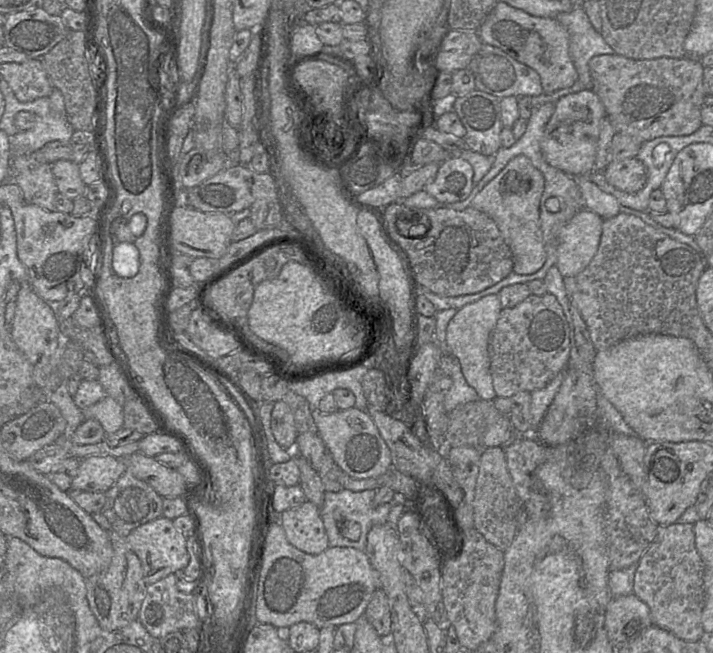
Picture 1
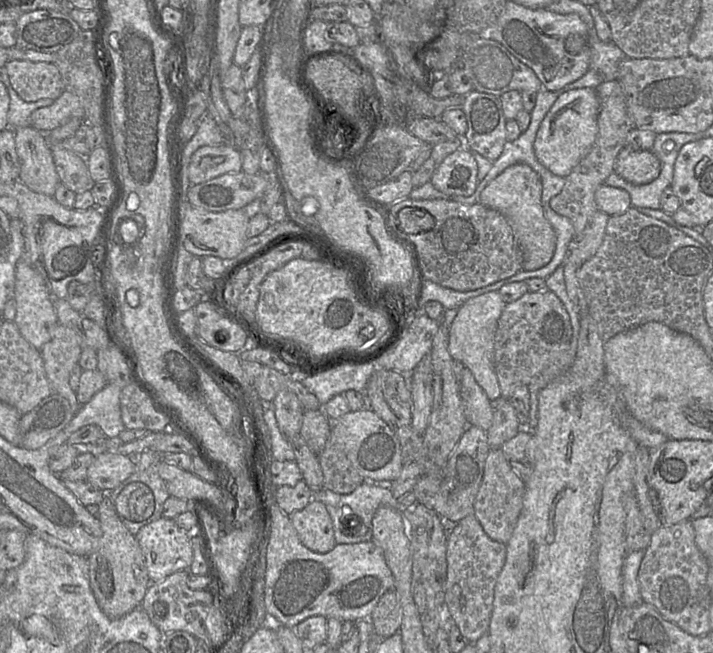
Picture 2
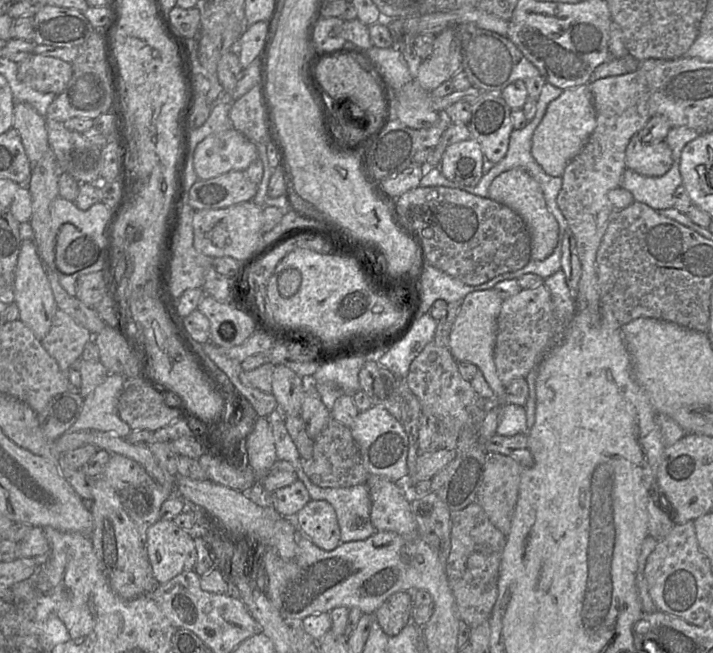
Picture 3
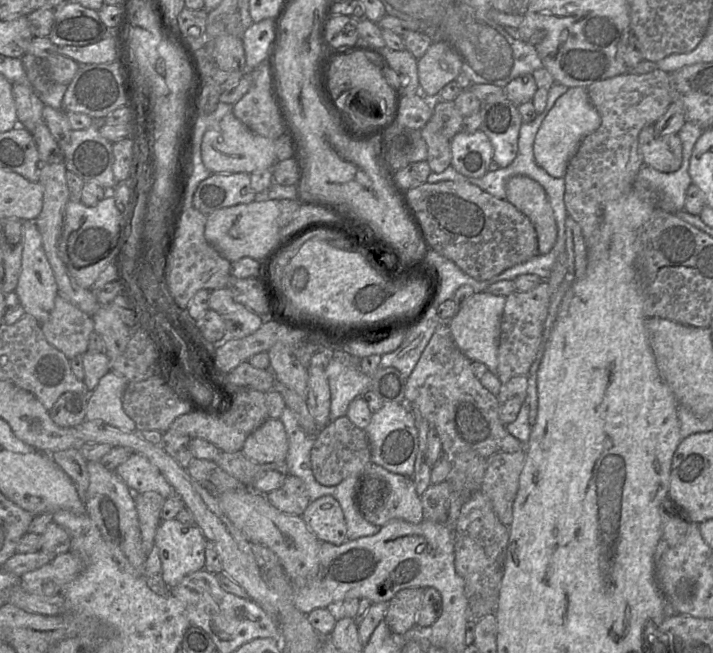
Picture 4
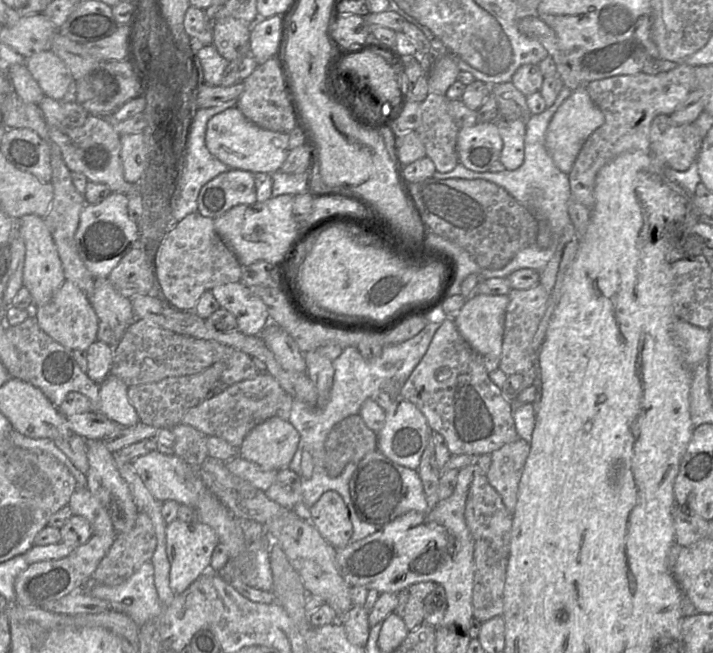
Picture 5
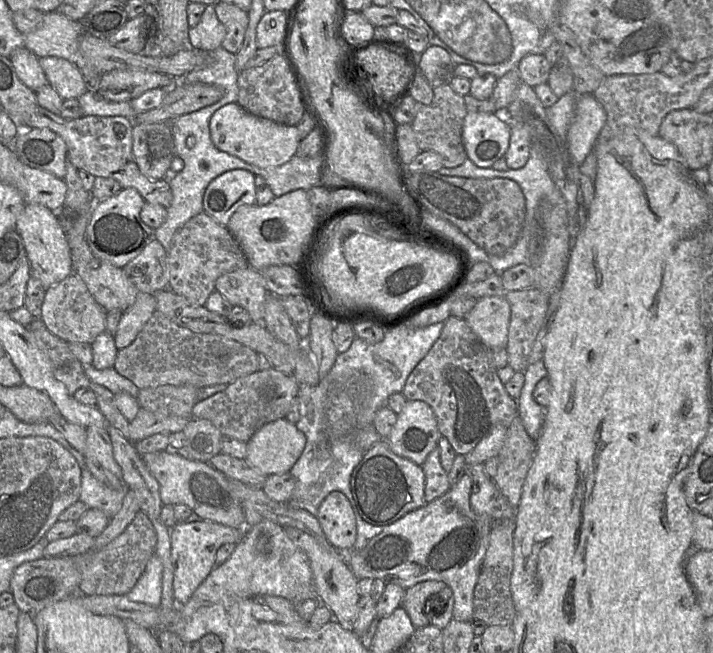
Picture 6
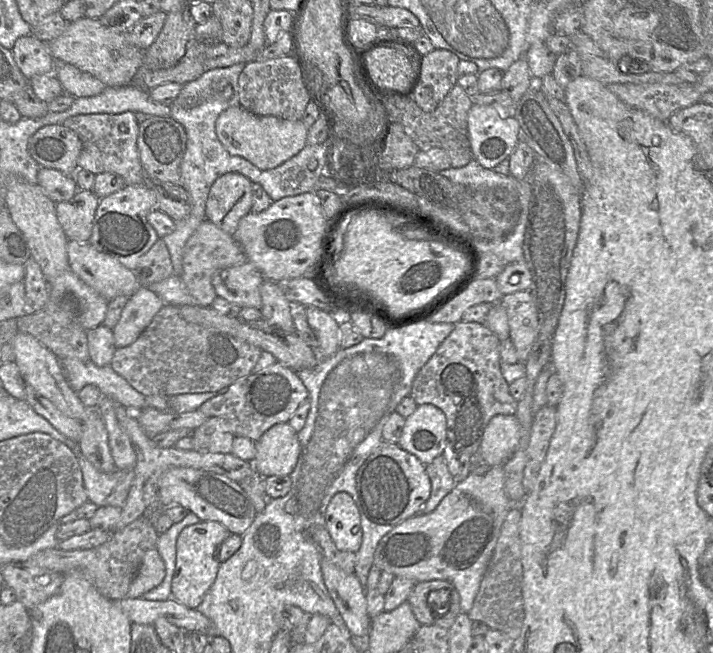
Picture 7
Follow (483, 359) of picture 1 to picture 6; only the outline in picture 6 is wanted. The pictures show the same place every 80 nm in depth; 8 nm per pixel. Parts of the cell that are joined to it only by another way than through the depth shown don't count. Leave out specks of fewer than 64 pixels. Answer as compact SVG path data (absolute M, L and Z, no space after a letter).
M504 296L482 297L465 321L486 346L497 350L507 346L510 312L510 304Z

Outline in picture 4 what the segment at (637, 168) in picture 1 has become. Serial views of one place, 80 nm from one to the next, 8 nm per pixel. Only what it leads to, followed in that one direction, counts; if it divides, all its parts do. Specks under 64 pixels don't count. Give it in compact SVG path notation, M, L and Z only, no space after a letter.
M653 124L640 130L638 149L643 159L643 166L657 171L674 172L682 164L682 143L678 134L657 136Z

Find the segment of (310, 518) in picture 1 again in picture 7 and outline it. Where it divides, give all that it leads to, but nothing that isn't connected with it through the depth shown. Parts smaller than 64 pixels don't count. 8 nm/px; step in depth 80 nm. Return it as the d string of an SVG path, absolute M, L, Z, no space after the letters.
M338 492L331 498L324 526L340 551L355 553L361 547L361 513L348 493Z

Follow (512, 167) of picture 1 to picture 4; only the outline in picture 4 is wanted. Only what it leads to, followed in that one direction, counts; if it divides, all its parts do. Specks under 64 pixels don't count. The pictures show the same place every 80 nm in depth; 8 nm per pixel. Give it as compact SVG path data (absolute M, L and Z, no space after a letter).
M516 175L507 180L505 192L506 200L532 222L539 255L547 254L555 245L557 225L544 188L527 176Z

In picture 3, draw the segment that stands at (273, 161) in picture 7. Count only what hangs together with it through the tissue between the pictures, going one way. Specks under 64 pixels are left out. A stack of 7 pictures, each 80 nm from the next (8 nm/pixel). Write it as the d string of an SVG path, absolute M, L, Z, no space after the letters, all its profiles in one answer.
M233 127L207 136L197 145L193 160L194 170L199 180L208 180L229 171L245 171L257 157L257 145Z

